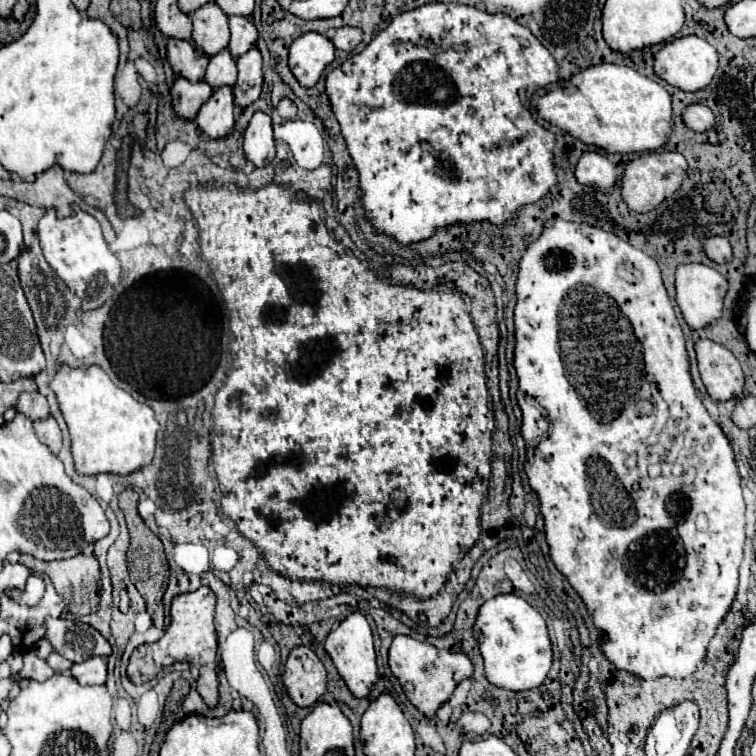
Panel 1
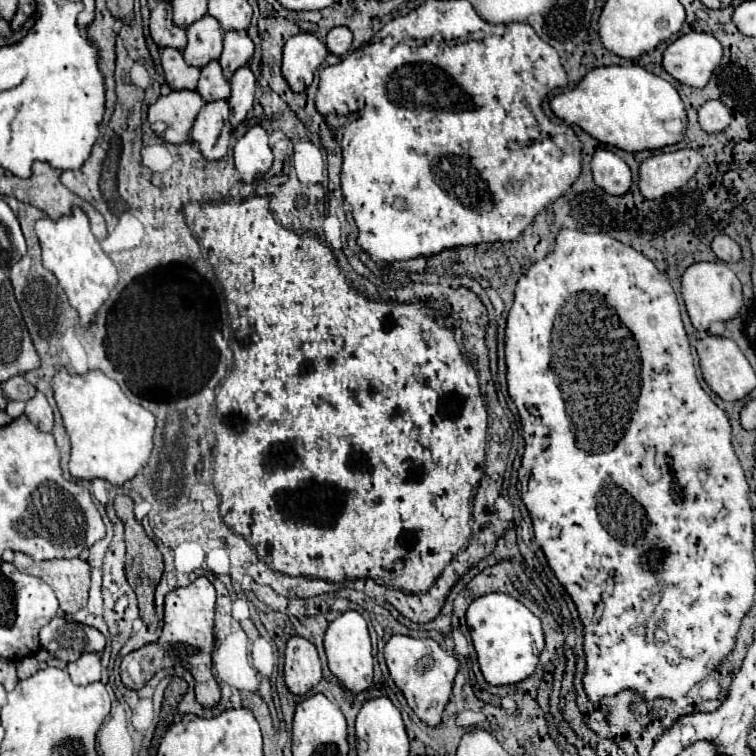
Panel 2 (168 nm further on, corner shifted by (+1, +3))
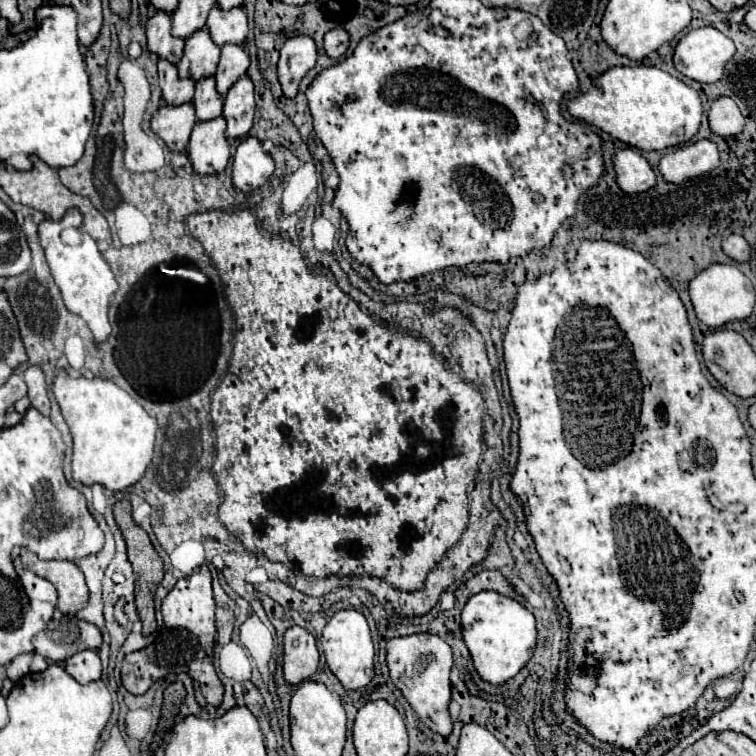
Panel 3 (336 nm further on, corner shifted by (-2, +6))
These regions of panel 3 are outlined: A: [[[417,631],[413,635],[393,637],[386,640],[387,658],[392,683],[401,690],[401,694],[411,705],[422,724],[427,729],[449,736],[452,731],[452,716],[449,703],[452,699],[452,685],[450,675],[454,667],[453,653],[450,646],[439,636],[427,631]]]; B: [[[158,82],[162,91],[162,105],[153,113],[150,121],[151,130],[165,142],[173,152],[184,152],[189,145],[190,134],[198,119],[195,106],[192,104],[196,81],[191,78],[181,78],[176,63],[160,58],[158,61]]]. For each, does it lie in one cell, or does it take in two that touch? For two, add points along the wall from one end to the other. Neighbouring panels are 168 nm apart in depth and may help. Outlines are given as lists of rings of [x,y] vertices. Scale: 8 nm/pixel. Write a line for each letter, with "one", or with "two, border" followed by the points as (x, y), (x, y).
A: one
B: two, border (163, 102), (174, 105), (187, 101), (191, 102)

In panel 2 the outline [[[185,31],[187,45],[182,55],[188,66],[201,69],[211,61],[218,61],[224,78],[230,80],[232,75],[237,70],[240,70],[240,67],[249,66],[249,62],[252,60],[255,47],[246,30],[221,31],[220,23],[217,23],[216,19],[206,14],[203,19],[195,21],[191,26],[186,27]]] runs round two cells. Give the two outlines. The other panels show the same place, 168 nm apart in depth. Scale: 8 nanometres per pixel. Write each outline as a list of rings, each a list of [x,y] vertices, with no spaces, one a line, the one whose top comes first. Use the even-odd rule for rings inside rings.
[[[210,15],[186,27],[187,45],[182,52],[184,61],[191,67],[201,69],[211,61],[217,61],[223,51],[223,35],[220,23]]]
[[[246,30],[225,32],[223,51],[220,59],[217,59],[224,78],[230,80],[232,75],[240,70],[240,67],[249,66],[254,51],[254,43],[250,40]]]

